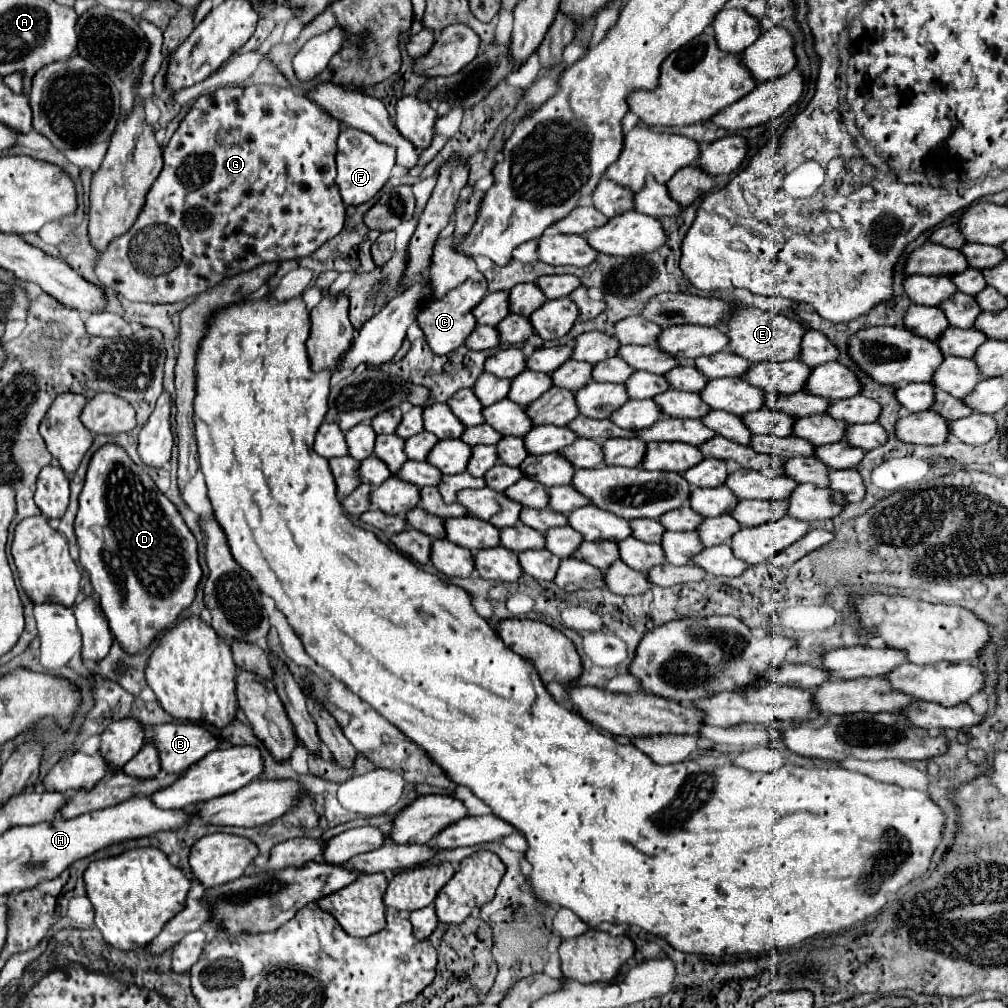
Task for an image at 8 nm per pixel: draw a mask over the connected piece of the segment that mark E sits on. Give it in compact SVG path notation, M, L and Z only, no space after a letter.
M740 304L740 308L734 312L732 320L726 322L724 326L726 336L730 338L728 348L746 358L750 364L758 364L764 360L774 360L774 362L786 362L786 360L796 360L800 358L800 344L802 344L802 336L806 332L806 328L794 320L794 318L786 318L784 314L770 314L766 310L758 310L750 304Z

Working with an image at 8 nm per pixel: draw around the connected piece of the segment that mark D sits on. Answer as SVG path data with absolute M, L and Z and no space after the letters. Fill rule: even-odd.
M116 444L102 446L92 456L84 488L80 492L80 508L76 514L74 532L80 546L80 562L90 574L92 588L102 602L100 608L98 600L92 596L80 600L74 606L74 616L82 632L84 660L100 662L114 644L114 638L120 644L120 648L124 648L124 652L128 654L146 650L154 642L154 638L162 630L172 626L176 618L194 602L196 588L202 580L202 568L198 564L198 542L194 534L188 530L176 506L158 490L150 474L144 468L136 466L120 446Z

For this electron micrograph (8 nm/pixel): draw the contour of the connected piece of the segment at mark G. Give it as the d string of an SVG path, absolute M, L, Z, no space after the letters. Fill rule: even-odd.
M234 86L200 96L164 148L164 168L136 224L98 256L96 276L128 300L172 304L260 264L310 256L344 226L346 208L334 184L338 124L292 88Z

